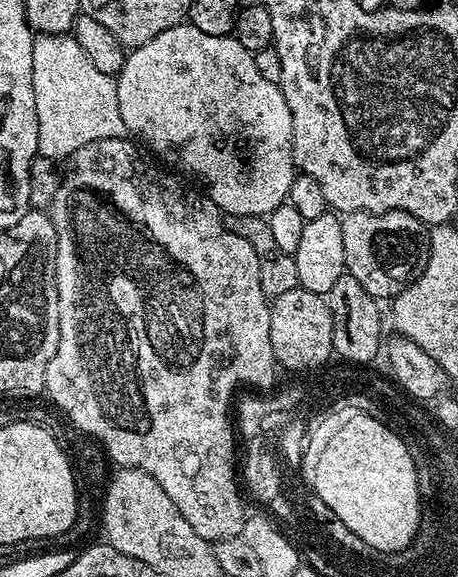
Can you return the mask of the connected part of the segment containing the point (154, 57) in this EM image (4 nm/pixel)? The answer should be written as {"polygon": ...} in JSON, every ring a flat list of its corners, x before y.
{"polygon":[[182,23,155,35,155,39,132,50,126,56,125,65,121,68,120,73,115,77,119,95,119,113,123,115,126,130,130,134,134,133,134,135,132,134,134,138,139,137,146,141,162,157,162,159,160,158,162,162,167,161,171,165,178,165,179,168,189,171,193,176,201,179,205,183,203,187,208,197,221,208,222,214,225,215,234,213,235,215,265,217,271,211,275,211,275,207,286,204,289,188,295,176,291,107,287,107,287,99,283,99,280,84,267,82,262,75,259,75,253,56,254,54,247,52,243,43,239,43,237,38,232,35,228,37,206,35,205,32,199,31,199,27]]}

